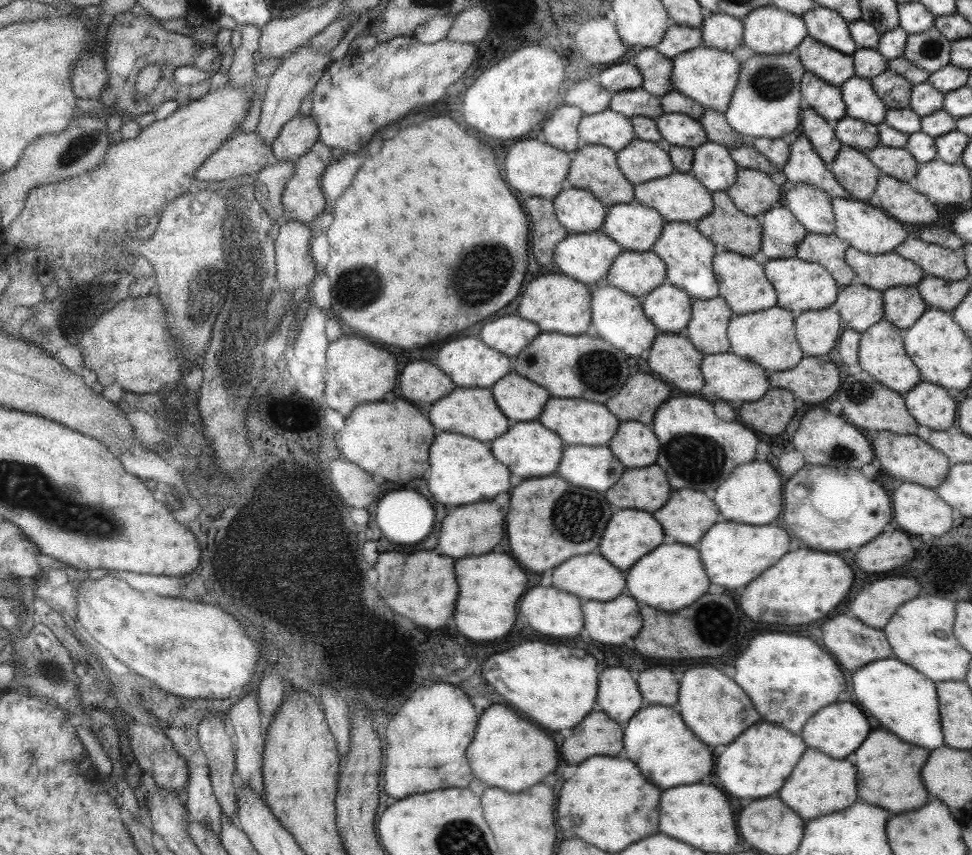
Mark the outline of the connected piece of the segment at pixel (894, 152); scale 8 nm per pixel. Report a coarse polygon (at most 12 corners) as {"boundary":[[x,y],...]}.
{"boundary":[[907,149],[864,153],[882,175],[908,182],[919,165]]}

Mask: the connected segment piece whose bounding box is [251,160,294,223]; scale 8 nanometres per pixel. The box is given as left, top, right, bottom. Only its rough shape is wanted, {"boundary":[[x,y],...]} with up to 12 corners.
{"boundary":[[277,161],[251,180],[255,200],[281,222],[281,192],[294,161]]}

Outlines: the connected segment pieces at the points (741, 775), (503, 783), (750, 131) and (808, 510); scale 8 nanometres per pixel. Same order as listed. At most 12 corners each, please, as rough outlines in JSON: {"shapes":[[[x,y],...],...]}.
{"shapes":[[[759,722],[717,758],[737,798],[781,788],[805,750],[799,736]],[[491,704],[465,750],[475,778],[513,793],[557,764],[555,742]],[[795,51],[739,64],[724,117],[752,138],[799,126]],[[801,466],[785,524],[815,550],[849,550],[891,520],[859,470]]]}

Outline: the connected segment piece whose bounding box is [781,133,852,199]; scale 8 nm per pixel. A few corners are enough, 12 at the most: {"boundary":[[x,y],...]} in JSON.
{"boundary":[[803,133],[781,169],[789,184],[809,183],[852,198],[834,179]]}

